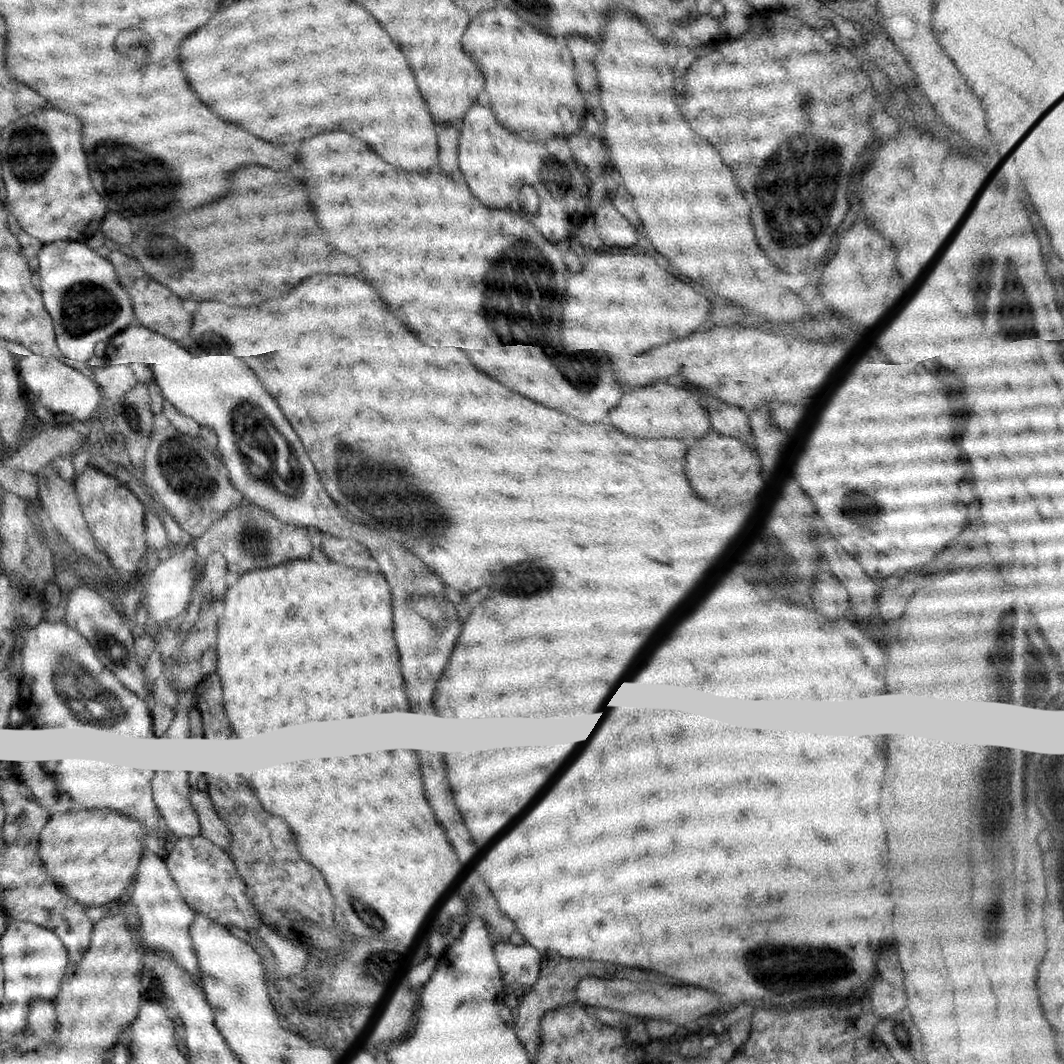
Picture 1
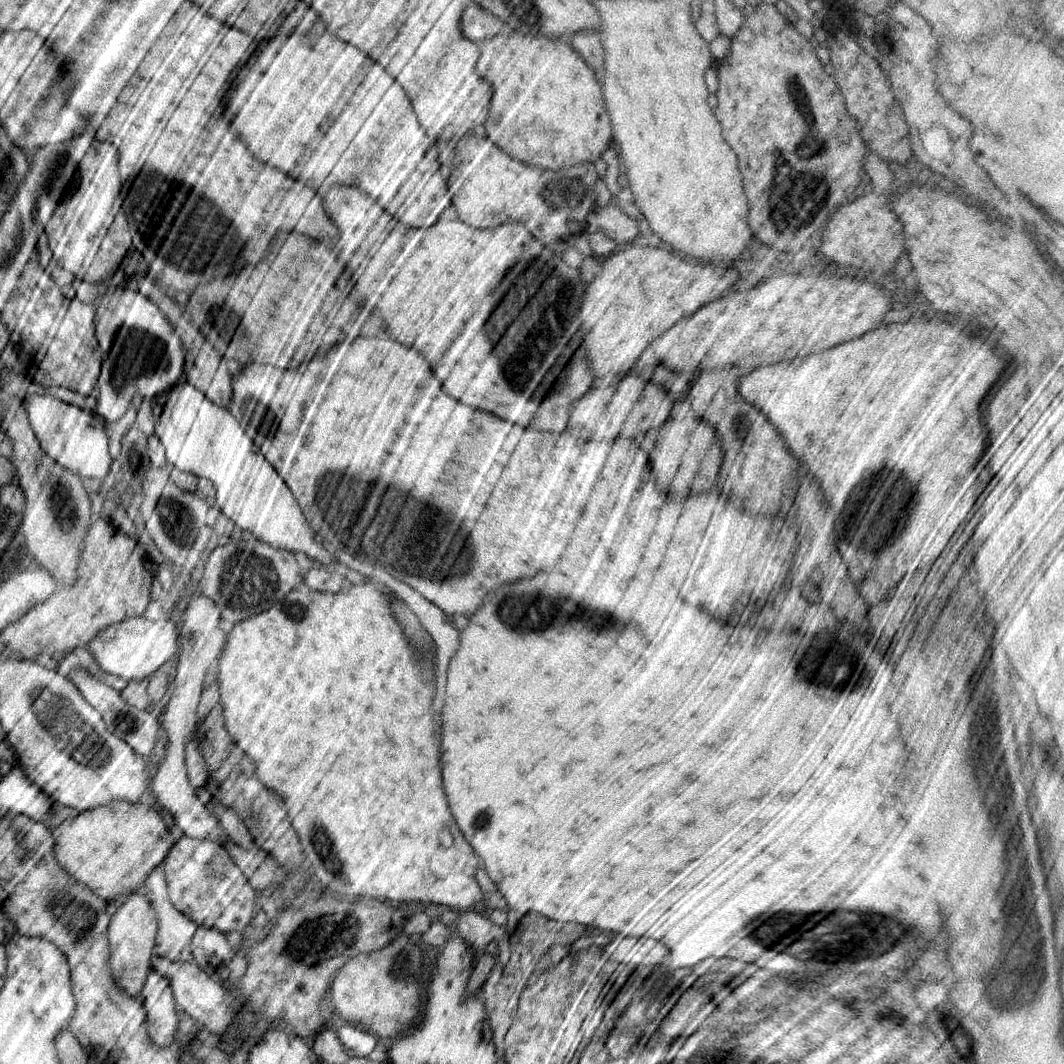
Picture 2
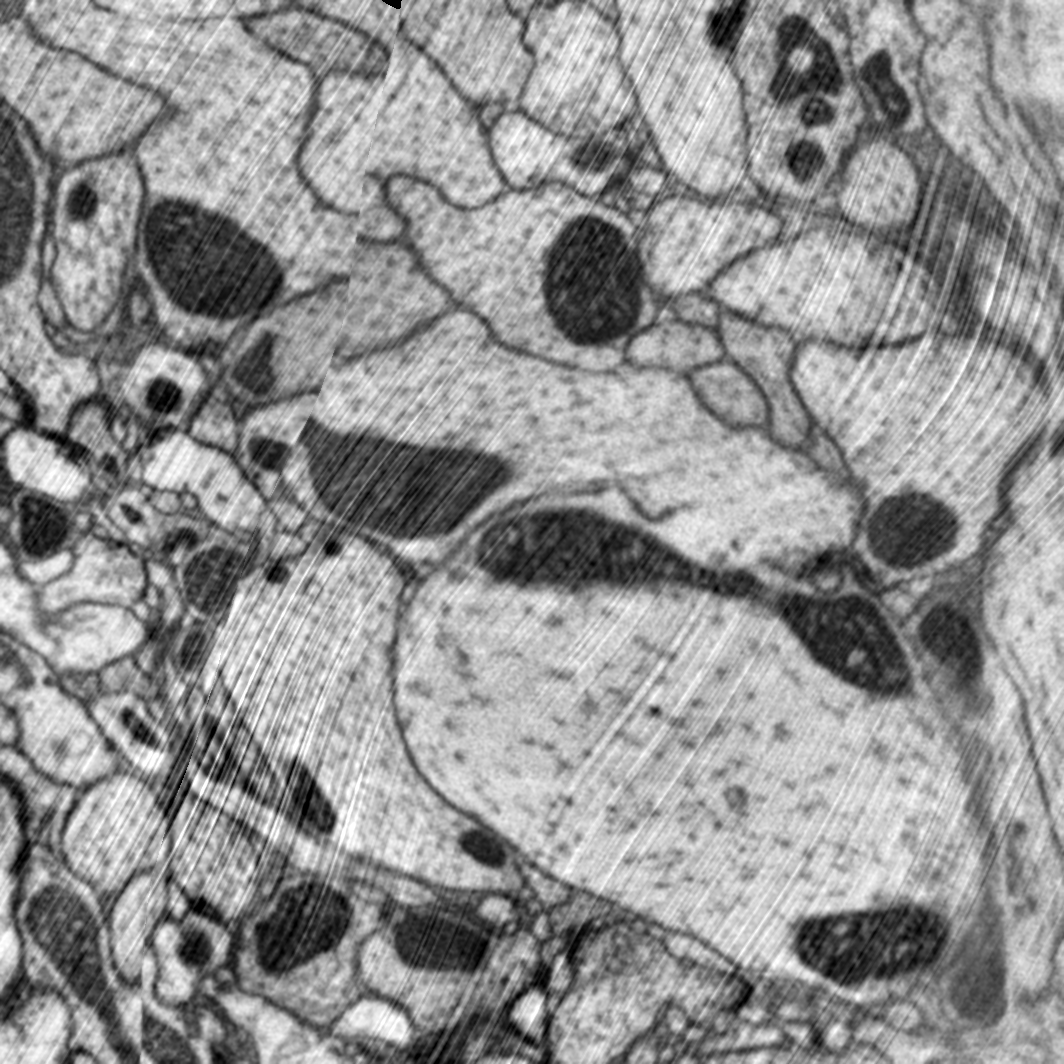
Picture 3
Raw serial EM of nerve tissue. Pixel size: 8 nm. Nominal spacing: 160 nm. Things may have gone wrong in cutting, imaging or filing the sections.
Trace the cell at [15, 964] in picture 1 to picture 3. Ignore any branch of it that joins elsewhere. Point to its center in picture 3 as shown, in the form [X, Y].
[26, 1046]

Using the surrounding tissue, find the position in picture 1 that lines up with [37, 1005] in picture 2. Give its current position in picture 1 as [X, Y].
[33, 997]

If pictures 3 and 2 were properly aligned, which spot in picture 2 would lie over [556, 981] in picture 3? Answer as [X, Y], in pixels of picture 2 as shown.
[518, 998]

